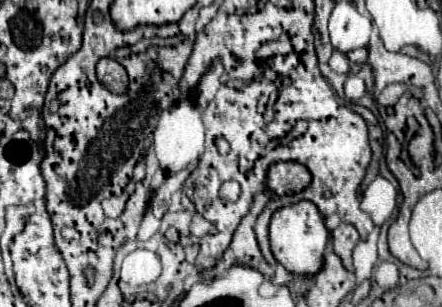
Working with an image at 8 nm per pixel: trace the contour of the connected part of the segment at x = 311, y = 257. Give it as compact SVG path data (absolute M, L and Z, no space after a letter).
M298 201L294 205L278 209L270 219L270 235L288 235L288 247L276 243L274 257L286 267L288 273L316 275L324 265L324 249L328 243L328 229L318 207L312 201Z

